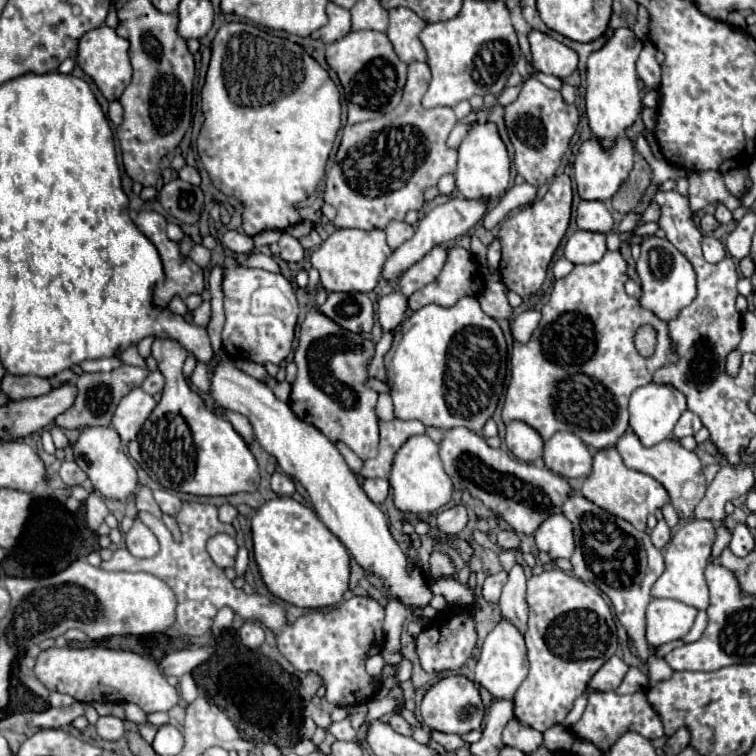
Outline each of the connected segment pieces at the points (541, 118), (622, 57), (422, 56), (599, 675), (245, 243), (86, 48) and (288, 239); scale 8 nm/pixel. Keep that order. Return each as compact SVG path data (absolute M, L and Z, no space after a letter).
M528 78L520 90L520 96L506 106L504 118L510 142L516 150L514 166L518 174L524 176L524 180L534 188L542 186L556 174L556 168L560 166L560 160L570 144L570 138L578 128L580 114L576 106L566 104L560 90L552 90L536 78Z
M616 28L608 42L590 54L586 64L586 114L590 120L590 128L596 138L610 146L640 114L640 88L636 76L636 58L642 50L642 42L630 28Z
M392 8L390 10L390 26L388 26L388 38L406 64L410 62L424 62L426 60L426 50L418 38L426 22L410 8Z
M612 656L590 680L590 686L594 690L616 690L620 686L620 682L624 680L628 672L628 664L618 658L618 656Z
M228 230L224 236L222 236L222 244L226 248L230 248L232 252L238 252L238 254L248 254L252 252L252 238L244 236L244 234L238 234L236 230Z
M110 26L94 28L80 38L76 62L96 82L96 86L106 96L106 100L118 100L124 88L128 86L128 82L132 80L132 64L130 64L128 48L130 48L130 42L118 36L116 30L112 30Z
M286 232L282 234L278 246L280 246L280 258L286 262L300 262L304 258L304 248L300 246L300 242Z

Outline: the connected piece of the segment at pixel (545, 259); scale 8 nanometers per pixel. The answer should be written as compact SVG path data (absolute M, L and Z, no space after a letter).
M560 174L554 178L544 198L520 208L516 214L508 216L500 224L498 230L498 240L502 244L500 276L508 290L520 296L530 296L540 290L552 254L568 230L570 210L572 210L572 182L568 174Z

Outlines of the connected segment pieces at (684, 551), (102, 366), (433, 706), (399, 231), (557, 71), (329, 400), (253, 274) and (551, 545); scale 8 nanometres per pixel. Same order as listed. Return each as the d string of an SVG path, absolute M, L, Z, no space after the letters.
M688 520L664 548L666 570L652 588L654 598L674 598L698 610L708 608L708 586L704 580L704 568L710 558L710 546L714 542L714 526L710 520Z
M114 356L114 358L108 358L108 360L84 360L80 364L80 368L84 372L108 372L112 368L116 368L120 364L120 360Z
M458 674L458 676L444 676L436 684L432 684L424 694L420 712L422 712L422 722L432 730L464 734L470 730L480 730L484 718L484 704L480 700L480 692L476 684L466 676Z
M392 220L392 222L386 226L386 234L388 234L388 246L390 246L392 250L396 250L400 244L404 244L408 238L414 236L414 228L408 226L406 222Z
M532 30L528 40L532 48L532 68L558 76L560 80L578 70L578 54L572 48L538 30Z
M310 310L300 326L298 350L294 362L298 366L296 380L292 382L290 406L298 418L316 426L332 442L340 440L352 448L362 460L378 454L378 394L364 386L368 372L366 366L374 354L374 342L364 340L360 334L344 330L320 310Z
M226 258L224 272L226 278L222 290L226 322L222 330L222 346L226 354L240 356L240 350L244 350L246 358L252 362L282 364L292 348L298 318L298 302L292 282L280 272L274 274L260 268L242 268L234 258Z
M554 514L552 518L544 520L534 534L536 546L540 552L546 552L552 560L570 558L574 552L574 536L572 524L564 514Z

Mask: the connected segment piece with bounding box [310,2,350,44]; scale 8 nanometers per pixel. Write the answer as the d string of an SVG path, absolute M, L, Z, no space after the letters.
M330 2L328 8L326 8L326 14L330 18L328 24L322 26L322 28L318 28L310 36L322 40L324 44L330 44L330 42L340 40L344 34L350 32L350 12L346 8L342 8L342 6L338 6L338 4Z

